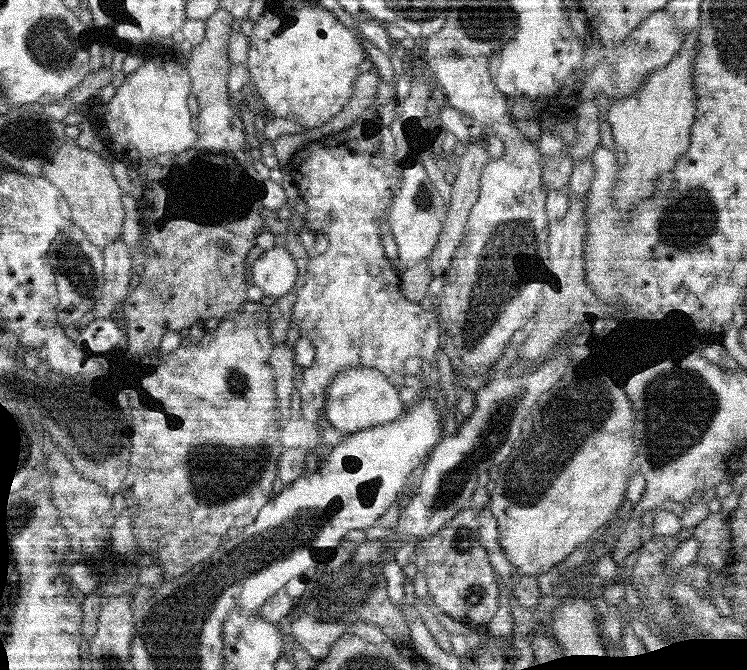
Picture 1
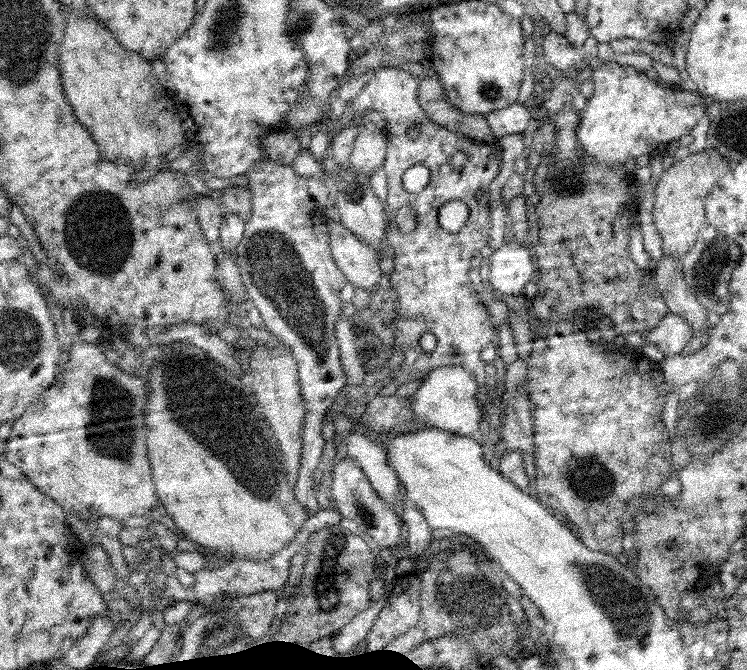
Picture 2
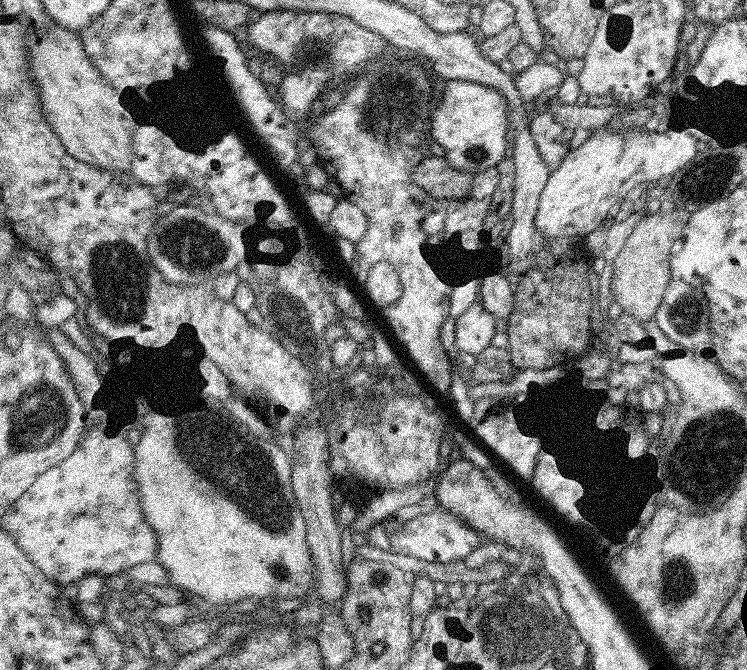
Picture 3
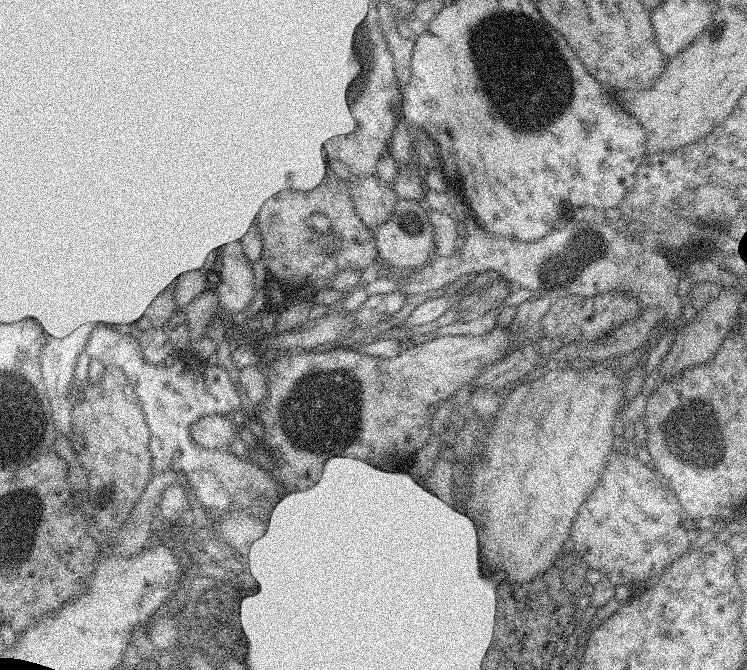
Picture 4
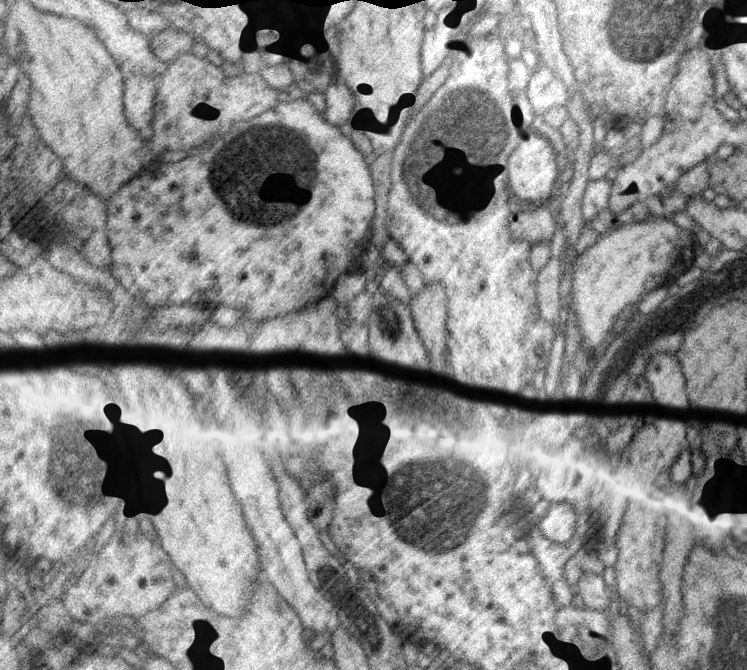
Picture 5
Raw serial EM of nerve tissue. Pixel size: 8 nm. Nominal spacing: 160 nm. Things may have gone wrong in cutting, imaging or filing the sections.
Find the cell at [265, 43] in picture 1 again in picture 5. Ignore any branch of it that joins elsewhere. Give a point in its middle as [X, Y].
[531, 172]

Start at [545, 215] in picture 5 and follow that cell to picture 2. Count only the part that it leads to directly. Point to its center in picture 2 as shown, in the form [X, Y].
[475, 127]

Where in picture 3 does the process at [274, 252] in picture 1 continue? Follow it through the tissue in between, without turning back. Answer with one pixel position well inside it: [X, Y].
[474, 330]

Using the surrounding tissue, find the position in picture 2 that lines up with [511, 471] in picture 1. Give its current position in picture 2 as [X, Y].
[288, 476]

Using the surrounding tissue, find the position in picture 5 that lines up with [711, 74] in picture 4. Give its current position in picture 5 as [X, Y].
[84, 116]

